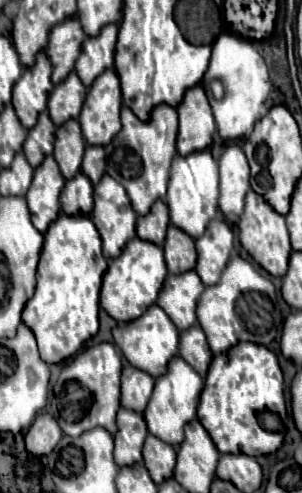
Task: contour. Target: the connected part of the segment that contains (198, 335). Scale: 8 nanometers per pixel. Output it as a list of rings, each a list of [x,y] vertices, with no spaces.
[[[192,326],[182,332],[182,342],[180,342],[180,356],[204,378],[206,370],[212,362],[212,352],[206,342],[206,336],[200,326]]]

